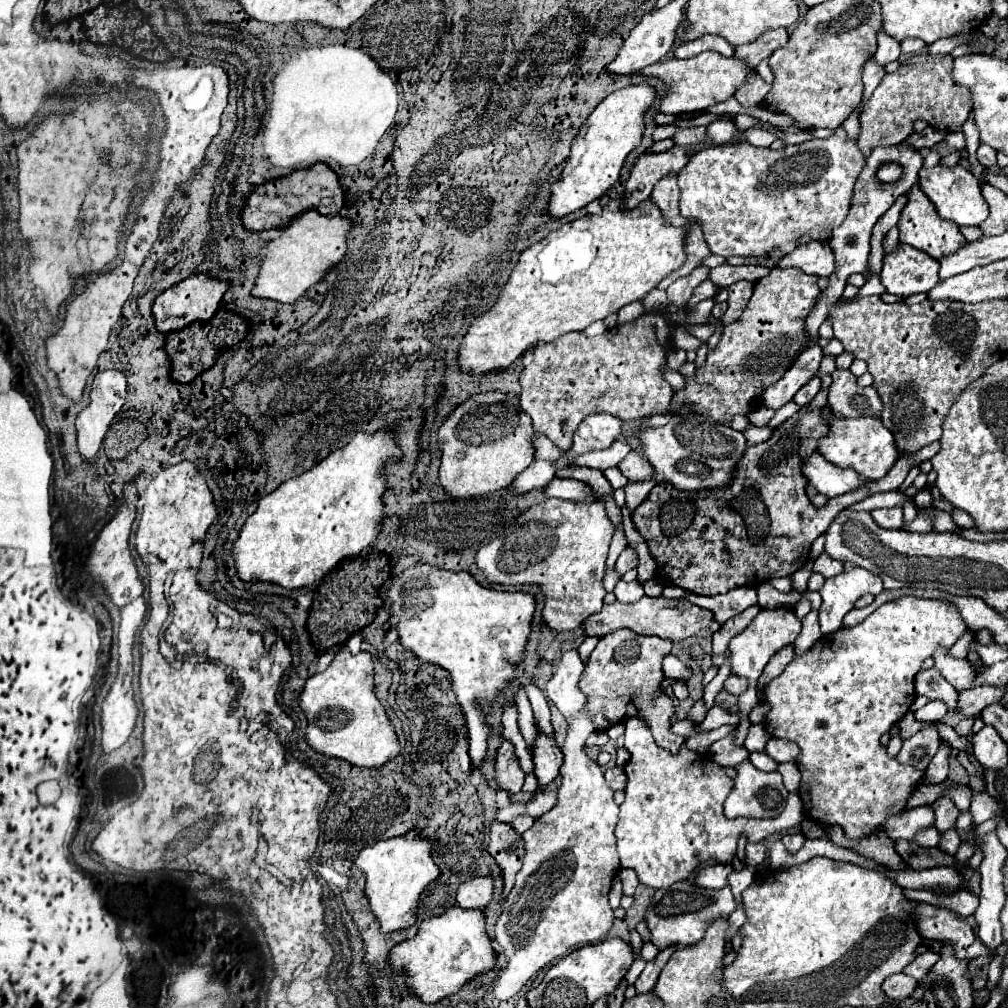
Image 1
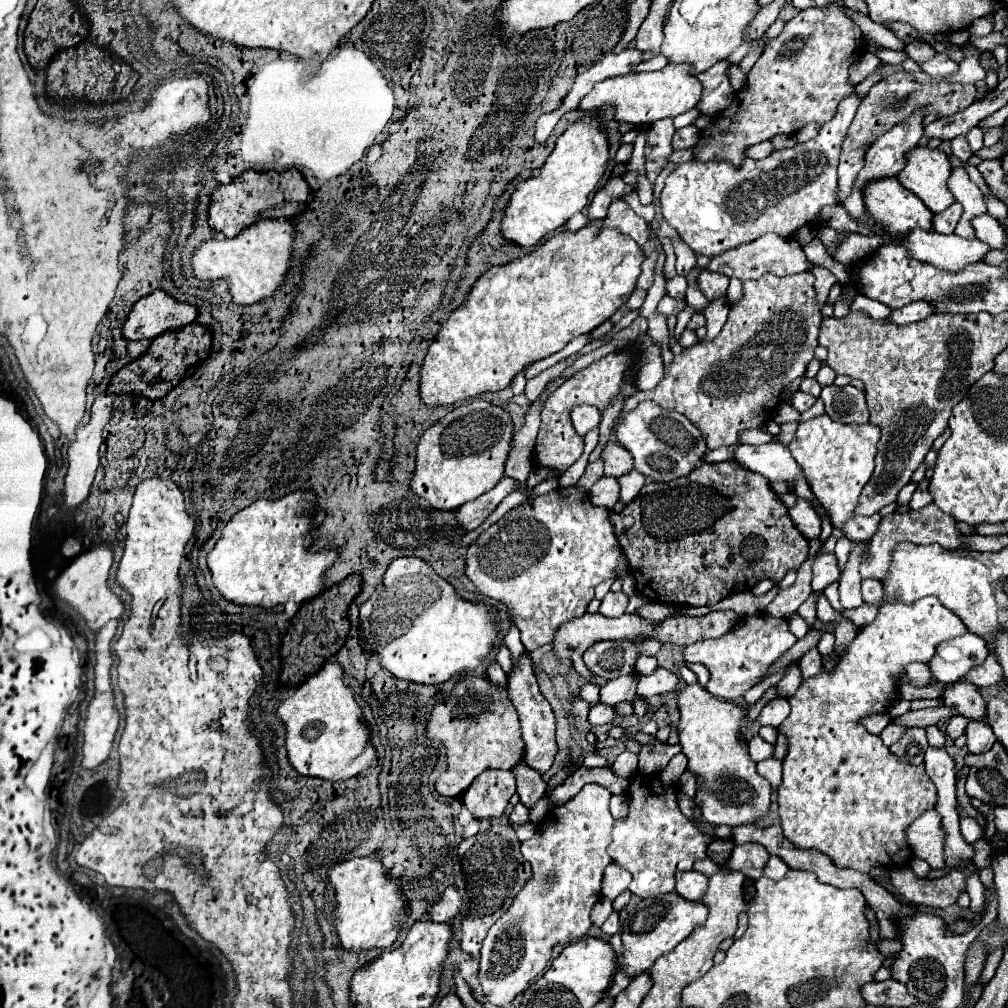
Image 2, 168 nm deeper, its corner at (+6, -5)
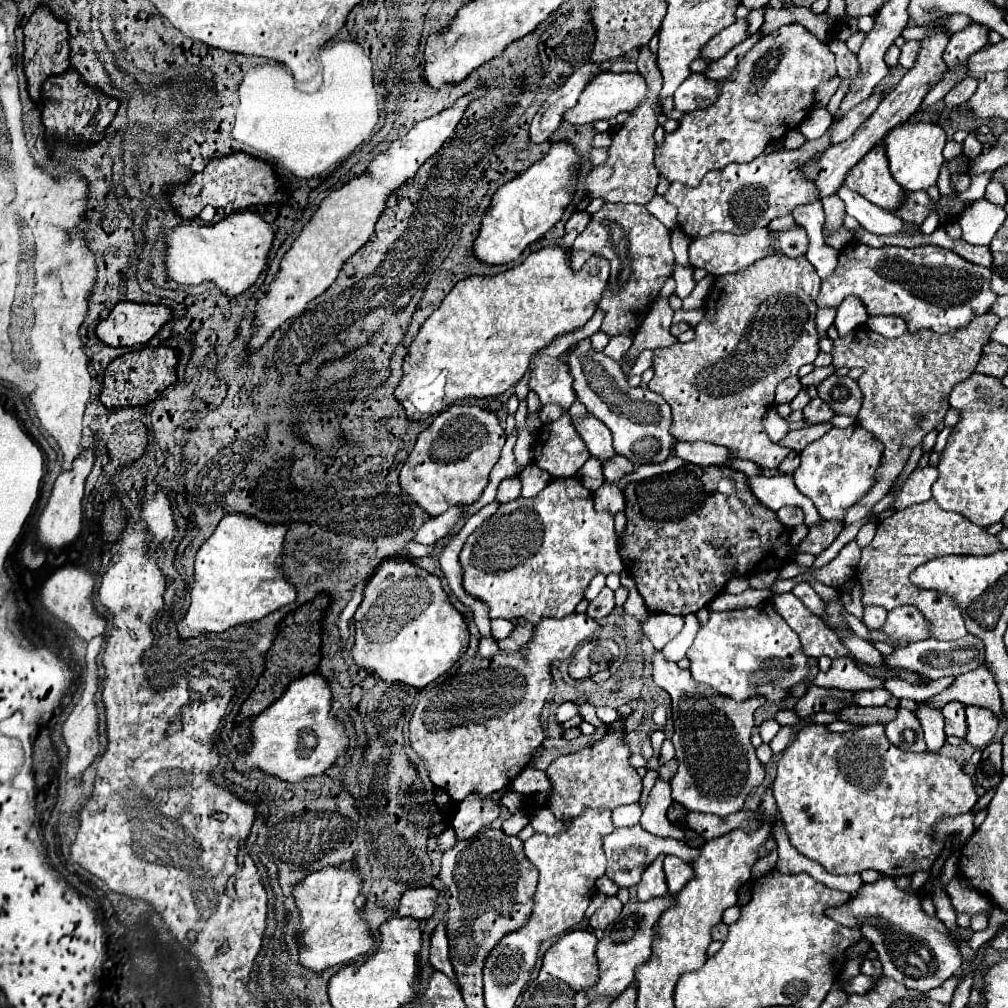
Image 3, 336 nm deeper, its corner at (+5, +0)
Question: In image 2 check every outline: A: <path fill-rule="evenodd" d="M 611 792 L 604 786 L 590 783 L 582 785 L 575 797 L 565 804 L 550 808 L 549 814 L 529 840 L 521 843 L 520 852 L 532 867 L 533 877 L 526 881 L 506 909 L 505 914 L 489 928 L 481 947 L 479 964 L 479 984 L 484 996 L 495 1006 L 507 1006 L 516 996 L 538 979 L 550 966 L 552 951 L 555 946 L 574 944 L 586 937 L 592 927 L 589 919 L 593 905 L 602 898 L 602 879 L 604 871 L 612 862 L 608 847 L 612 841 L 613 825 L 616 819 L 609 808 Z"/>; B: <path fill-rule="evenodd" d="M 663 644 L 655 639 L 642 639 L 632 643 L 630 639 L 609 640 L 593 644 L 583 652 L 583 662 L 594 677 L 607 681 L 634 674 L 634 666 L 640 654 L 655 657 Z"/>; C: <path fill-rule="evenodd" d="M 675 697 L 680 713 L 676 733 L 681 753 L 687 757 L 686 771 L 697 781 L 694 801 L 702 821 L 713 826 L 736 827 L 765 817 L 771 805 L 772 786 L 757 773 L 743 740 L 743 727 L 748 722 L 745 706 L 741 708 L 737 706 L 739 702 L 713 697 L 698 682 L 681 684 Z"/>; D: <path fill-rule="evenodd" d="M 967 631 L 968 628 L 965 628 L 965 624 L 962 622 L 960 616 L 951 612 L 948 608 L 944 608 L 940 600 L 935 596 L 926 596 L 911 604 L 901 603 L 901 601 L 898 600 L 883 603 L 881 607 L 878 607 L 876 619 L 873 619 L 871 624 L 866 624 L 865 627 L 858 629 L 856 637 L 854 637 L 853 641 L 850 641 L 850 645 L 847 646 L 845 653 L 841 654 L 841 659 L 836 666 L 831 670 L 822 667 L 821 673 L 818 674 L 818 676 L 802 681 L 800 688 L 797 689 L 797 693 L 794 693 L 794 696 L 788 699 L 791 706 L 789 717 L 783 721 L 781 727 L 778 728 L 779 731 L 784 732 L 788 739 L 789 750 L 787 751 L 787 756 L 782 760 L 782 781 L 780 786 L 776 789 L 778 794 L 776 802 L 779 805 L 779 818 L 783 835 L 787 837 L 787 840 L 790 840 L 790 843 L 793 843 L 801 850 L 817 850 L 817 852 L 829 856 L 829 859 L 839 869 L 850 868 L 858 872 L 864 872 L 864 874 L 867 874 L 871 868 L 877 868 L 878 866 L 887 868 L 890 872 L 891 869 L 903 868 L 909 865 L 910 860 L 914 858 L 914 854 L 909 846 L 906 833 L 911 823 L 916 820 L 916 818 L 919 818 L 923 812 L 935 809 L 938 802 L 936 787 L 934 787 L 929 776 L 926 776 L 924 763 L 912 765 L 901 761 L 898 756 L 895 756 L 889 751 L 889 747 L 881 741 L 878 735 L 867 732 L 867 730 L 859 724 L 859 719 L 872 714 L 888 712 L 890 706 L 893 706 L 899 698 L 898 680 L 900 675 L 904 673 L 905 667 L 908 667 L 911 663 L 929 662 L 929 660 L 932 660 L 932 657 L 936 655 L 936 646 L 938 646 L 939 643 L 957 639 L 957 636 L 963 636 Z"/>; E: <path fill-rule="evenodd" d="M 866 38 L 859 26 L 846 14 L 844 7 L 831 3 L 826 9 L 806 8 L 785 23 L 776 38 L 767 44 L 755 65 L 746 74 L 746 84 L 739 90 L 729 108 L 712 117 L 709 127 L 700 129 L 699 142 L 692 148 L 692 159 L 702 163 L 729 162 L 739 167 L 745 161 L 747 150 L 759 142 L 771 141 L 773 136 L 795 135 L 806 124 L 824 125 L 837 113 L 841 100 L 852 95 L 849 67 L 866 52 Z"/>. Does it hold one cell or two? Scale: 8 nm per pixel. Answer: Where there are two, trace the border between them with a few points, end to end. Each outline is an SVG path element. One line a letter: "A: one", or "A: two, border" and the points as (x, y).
A: one
B: one
C: one
D: one
E: one

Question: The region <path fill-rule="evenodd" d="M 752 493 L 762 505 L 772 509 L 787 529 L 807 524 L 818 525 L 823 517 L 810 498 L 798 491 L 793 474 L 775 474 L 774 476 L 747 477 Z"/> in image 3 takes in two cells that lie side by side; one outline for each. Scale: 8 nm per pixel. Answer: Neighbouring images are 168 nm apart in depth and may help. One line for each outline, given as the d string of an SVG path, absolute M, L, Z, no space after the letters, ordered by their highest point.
M775 474L774 476L747 477L752 493L762 505L778 512L781 507L797 506L804 510L807 527L818 525L823 517L810 498L798 491L793 474Z
M797 506L781 507L776 515L779 521L789 530L806 523L804 510Z

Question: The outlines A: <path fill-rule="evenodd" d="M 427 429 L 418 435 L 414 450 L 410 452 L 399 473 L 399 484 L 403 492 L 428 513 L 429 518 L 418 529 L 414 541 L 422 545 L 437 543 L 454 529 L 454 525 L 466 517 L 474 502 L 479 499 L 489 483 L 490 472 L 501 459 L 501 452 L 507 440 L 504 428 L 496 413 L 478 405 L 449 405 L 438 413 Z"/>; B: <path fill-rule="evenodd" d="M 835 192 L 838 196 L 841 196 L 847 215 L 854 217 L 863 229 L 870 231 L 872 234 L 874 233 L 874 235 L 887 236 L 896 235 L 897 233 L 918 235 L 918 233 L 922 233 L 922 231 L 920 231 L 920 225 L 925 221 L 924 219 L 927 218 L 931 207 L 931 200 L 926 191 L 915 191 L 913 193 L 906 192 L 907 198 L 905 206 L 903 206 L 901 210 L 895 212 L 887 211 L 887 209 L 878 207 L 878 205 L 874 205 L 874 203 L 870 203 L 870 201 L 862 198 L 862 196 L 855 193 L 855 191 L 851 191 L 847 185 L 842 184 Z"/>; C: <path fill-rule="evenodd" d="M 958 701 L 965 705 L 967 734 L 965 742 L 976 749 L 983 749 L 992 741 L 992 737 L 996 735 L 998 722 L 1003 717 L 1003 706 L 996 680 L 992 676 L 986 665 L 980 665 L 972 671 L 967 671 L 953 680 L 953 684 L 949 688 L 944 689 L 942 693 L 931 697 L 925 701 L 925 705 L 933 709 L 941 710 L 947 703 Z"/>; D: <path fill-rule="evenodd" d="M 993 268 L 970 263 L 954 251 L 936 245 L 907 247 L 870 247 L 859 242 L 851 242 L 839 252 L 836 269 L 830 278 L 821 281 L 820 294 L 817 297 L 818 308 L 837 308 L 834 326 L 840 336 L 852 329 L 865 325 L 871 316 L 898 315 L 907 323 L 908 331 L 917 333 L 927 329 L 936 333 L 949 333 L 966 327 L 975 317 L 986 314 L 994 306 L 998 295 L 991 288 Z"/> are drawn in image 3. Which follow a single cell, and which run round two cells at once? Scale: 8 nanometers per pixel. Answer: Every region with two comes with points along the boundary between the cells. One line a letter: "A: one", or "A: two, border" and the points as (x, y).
A: two, border (471, 505), (456, 503), (440, 514), (429, 516)
B: two, border (894, 213), (907, 219), (919, 225)
C: two, border (965, 707), (968, 705), (984, 707), (999, 719)
D: two, border (836, 307), (849, 294), (855, 294), (863, 302), (867, 312), (871, 315)

